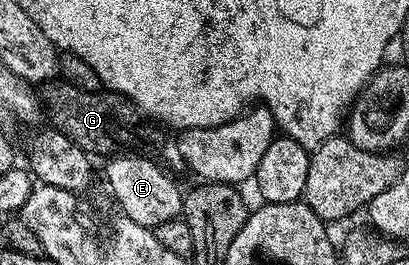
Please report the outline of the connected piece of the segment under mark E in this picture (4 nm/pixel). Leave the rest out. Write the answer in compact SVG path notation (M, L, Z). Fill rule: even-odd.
M116 154L105 166L108 188L120 203L119 211L129 216L138 226L155 229L162 222L177 219L182 212L182 188L179 188L158 165L144 154Z

